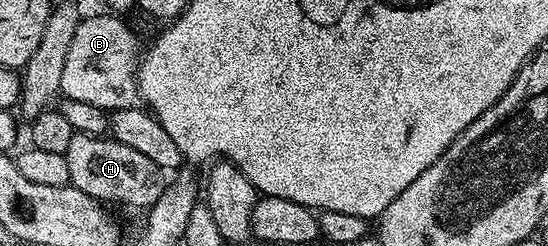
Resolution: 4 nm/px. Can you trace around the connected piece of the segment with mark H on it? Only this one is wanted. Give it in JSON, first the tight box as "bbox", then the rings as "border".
{"bbox":[64,131,166,208],"border":[[[84,131],[73,133],[70,137],[70,149],[64,154],[69,165],[84,163],[84,168],[73,169],[68,178],[71,186],[82,189],[92,199],[125,203],[128,207],[152,208],[161,197],[166,184],[165,168],[154,165],[150,157],[122,145],[118,140],[103,135],[88,135]]]}

